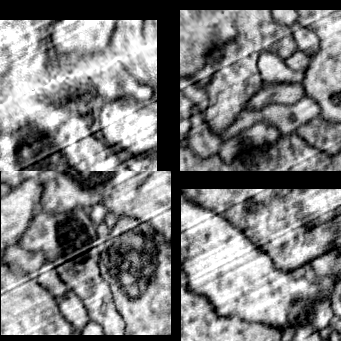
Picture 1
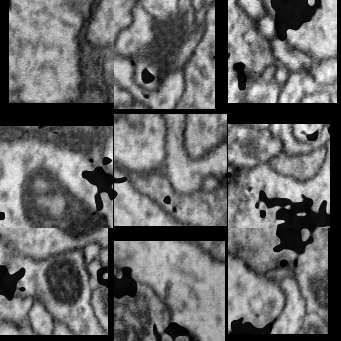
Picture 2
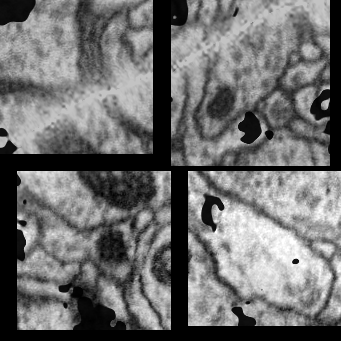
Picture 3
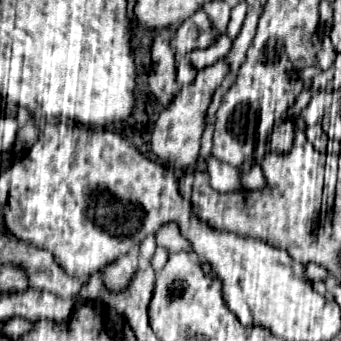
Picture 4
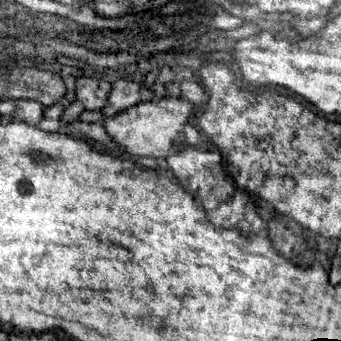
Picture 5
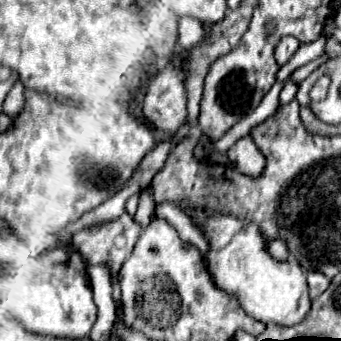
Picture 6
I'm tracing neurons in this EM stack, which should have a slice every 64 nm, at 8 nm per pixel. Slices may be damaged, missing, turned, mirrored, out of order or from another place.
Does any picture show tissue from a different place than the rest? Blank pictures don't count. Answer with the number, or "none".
5

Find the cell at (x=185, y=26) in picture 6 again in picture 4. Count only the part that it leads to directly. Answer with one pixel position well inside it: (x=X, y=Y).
(x=185, y=74)

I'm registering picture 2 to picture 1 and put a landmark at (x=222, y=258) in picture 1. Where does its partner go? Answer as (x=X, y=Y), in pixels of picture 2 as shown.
(x=207, y=288)

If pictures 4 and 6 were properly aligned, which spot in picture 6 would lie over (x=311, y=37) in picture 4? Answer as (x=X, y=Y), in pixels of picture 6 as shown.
(x=311, y=14)

